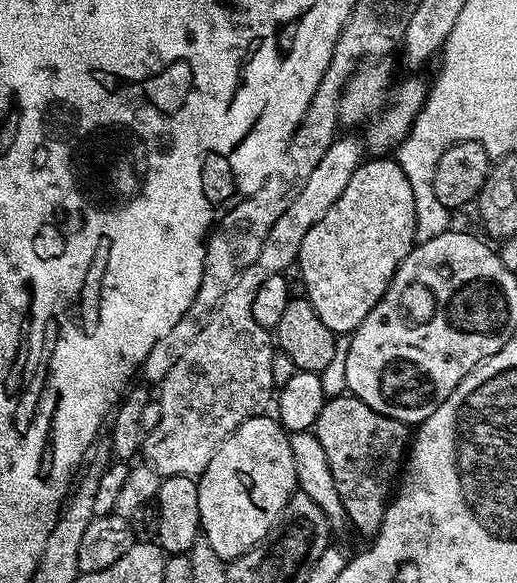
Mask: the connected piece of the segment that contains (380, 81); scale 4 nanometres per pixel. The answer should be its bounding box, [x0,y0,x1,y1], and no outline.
[340,68,429,155]

